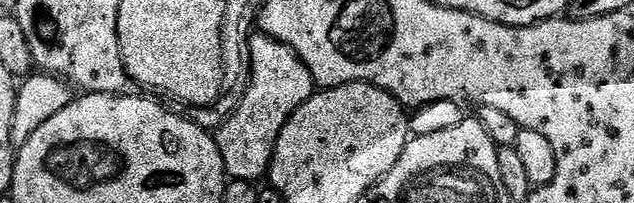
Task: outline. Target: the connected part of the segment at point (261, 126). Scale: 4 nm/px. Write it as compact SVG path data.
M255 33L251 40L246 40L245 51L249 56L249 67L251 63L251 80L247 83L247 92L244 93L243 100L233 107L223 120L215 135L215 143L221 153L224 172L231 179L244 179L255 183L262 175L264 178L270 172L271 158L275 152L277 137L281 137L281 129L289 121L289 117L293 117L293 113L297 113L297 109L301 109L301 105L305 105L305 101L311 99L317 90L317 84L301 57L297 57L297 53L289 49L289 45L277 41L271 35Z

